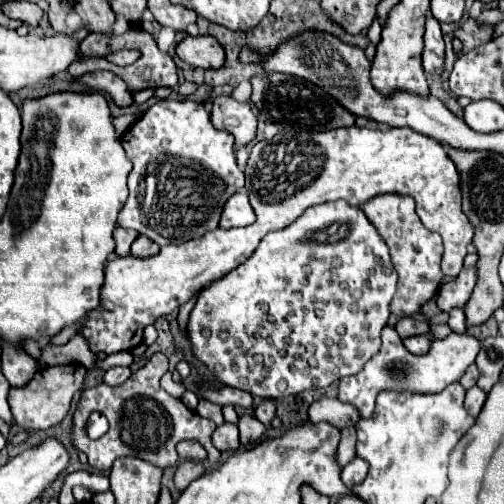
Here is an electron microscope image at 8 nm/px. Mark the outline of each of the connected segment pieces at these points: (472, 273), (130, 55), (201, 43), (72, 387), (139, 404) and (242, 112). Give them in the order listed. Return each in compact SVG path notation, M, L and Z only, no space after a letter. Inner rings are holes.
M476 267L462 269L460 275L448 283L444 283L436 295L436 303L440 311L450 311L454 307L464 307L472 295L476 285Z
M120 49L116 53L110 53L106 59L114 65L132 65L140 57L140 51L136 49Z
M188 35L176 45L176 55L192 67L202 69L218 69L224 63L224 49L210 35Z
M58 365L58 367L42 367L36 371L32 381L28 381L24 387L10 389L8 393L8 405L12 409L14 421L20 423L22 429L50 429L58 425L68 409L74 393L82 389L86 377L86 367L82 365Z
M156 353L124 385L110 387L106 383L100 383L96 387L82 391L78 407L74 411L70 443L74 445L74 449L88 455L90 467L98 471L108 471L114 459L118 457L140 457L162 469L172 467L176 465L176 443L184 439L198 441L208 451L208 461L212 465L218 463L220 451L216 451L216 447L210 441L210 435L216 429L214 421L200 417L196 411L188 409L180 399L168 395L160 387L160 377L166 371L168 371L168 359L162 353ZM94 411L104 411L110 423L108 433L102 435L100 439L90 439L84 431L84 425Z
M230 95L214 99L212 125L234 135L236 147L248 145L256 137L256 115L250 103L240 103Z

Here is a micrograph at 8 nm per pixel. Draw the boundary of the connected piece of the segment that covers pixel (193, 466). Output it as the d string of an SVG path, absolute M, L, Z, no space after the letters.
M182 461L176 469L174 475L174 487L176 491L182 491L184 487L190 485L190 481L194 481L196 477L200 477L206 471L204 463L194 463L194 461Z

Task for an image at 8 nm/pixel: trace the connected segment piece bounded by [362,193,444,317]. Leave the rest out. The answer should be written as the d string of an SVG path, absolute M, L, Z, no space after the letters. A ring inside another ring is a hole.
M384 193L384 195L376 195L374 199L370 199L368 203L362 205L366 217L376 225L376 229L380 231L380 235L384 237L384 241L390 247L390 255L392 255L392 263L398 271L398 291L392 299L390 311L398 317L402 315L414 315L416 311L420 311L420 307L430 301L440 283L442 283L442 269L440 269L440 261L442 261L442 237L438 233L428 231L420 217L416 215L416 203L410 195L398 195L398 193Z

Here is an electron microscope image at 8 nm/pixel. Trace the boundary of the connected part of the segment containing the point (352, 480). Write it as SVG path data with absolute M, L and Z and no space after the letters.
M354 457L354 459L342 469L342 481L344 481L346 487L354 487L354 485L358 485L360 481L364 481L366 473L368 473L368 463L366 463L364 459L360 459L360 457Z

